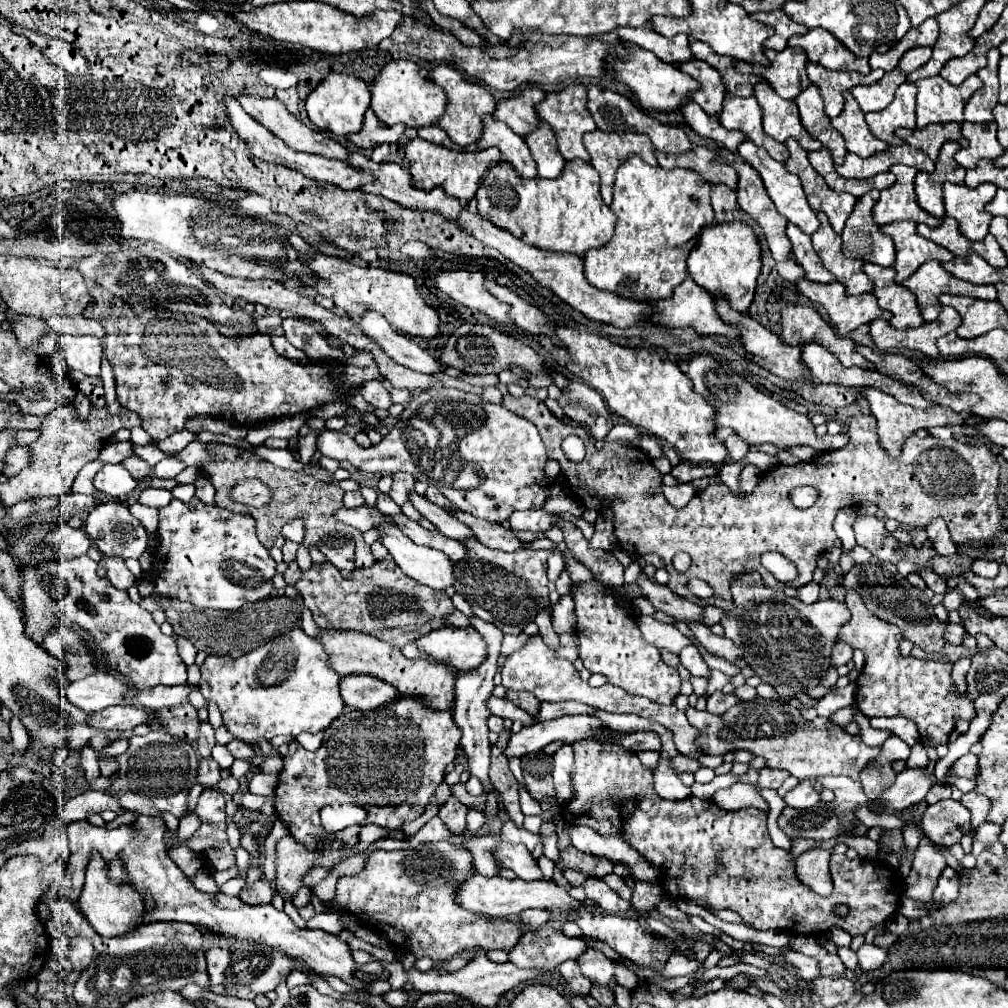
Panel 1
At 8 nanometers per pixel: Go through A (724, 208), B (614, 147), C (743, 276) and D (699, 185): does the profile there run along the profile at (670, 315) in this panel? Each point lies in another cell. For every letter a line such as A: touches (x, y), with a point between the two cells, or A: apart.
A: apart
B: apart
C: touches (700, 287)
D: touches (672, 293)

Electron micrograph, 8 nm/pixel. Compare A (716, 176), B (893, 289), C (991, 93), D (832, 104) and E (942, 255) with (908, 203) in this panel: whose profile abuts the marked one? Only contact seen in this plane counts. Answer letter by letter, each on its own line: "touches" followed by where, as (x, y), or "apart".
A: apart
B: apart
C: apart
D: apart
E: touches (899, 219)

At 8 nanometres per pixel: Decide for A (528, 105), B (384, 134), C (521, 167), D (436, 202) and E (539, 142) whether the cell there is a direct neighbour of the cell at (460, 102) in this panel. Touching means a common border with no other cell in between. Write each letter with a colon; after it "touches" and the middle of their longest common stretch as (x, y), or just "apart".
A: touches (495, 106)
B: apart
C: touches (482, 131)
D: apart
E: apart

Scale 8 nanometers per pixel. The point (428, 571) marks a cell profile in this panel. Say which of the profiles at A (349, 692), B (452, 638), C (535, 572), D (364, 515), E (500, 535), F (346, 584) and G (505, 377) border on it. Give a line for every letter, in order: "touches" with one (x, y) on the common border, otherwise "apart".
A: apart
B: apart
C: touches (453, 574)
D: touches (385, 522)
E: apart
F: touches (412, 577)
G: apart

